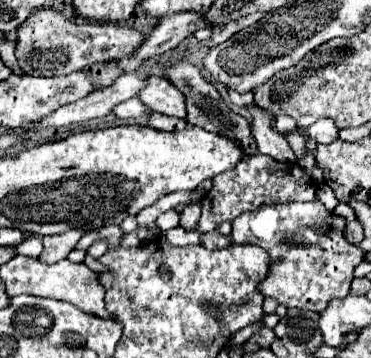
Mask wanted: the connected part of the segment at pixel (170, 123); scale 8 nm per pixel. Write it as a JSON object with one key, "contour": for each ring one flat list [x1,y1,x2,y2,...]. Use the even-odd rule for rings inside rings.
{"contour":[[153,112,153,114,151,114,151,120,149,120,149,126,155,128,155,130,167,130,167,132,173,132,173,130,185,130,185,128,187,128,187,120,181,120,181,118,169,118,169,116,165,116,165,114]]}

